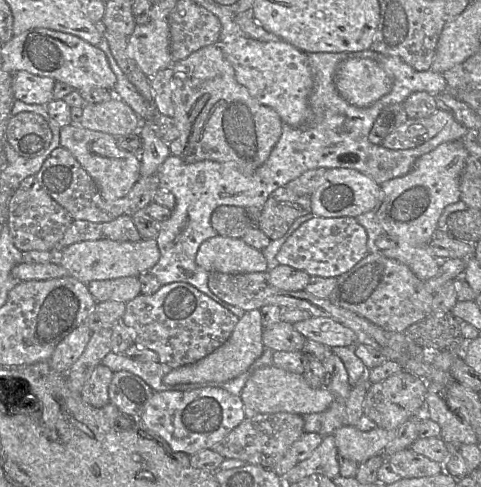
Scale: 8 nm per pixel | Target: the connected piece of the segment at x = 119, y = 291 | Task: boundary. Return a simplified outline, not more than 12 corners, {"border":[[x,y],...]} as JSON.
{"border":[[137,276],[95,280],[97,302],[127,303],[142,294]]}

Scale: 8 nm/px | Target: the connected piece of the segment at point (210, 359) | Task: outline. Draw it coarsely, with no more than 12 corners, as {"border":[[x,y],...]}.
{"border":[[260,310],[199,361],[171,370],[167,385],[225,383],[263,355]]}

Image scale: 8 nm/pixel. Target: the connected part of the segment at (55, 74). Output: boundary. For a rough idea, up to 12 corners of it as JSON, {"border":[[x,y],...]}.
{"border":[[34,28],[2,45],[3,69],[76,91],[113,91],[105,53]]}

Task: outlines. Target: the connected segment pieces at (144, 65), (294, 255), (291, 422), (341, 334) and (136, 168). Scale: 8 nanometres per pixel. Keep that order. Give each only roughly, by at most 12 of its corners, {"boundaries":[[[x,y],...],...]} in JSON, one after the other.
{"boundaries":[[[167,22],[137,24],[131,57],[149,78],[171,67]],[[314,217],[284,242],[281,265],[339,277],[369,252],[355,217]],[[303,416],[246,418],[212,450],[272,469],[304,434]],[[326,317],[292,324],[328,348],[358,343],[355,332]],[[60,129],[107,201],[126,197],[140,178],[139,154],[110,134]]]}

